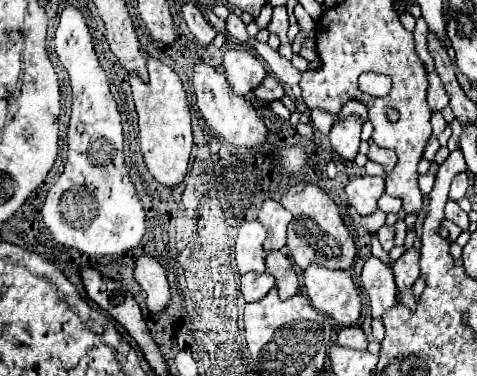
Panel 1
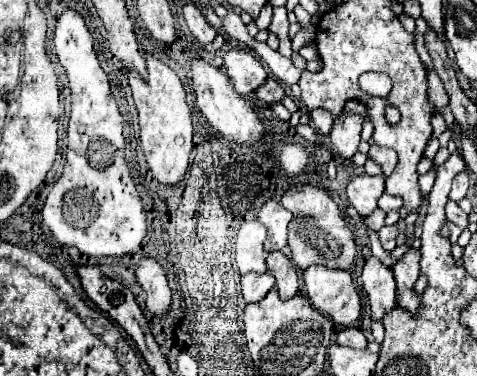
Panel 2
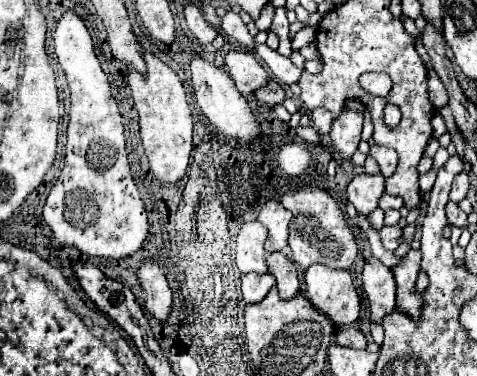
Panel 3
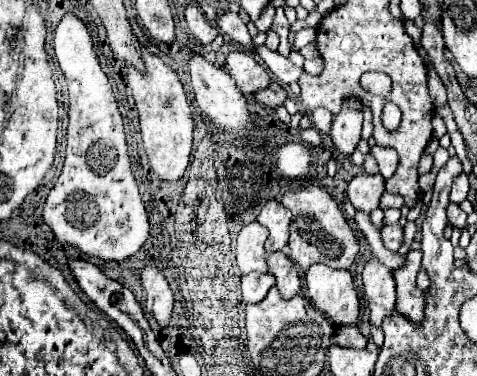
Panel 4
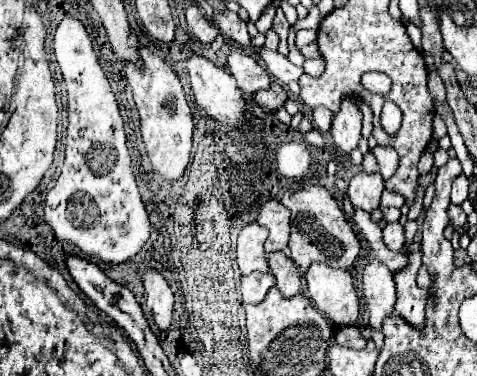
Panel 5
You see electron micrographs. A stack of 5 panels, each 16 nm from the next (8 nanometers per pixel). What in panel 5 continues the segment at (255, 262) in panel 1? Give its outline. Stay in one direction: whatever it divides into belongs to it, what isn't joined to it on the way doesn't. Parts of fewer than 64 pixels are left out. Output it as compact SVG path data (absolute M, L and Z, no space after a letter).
M250 222L242 228L236 248L236 262L242 274L250 274L254 270L268 272L266 252L264 252L266 238L268 238L268 230L258 222Z

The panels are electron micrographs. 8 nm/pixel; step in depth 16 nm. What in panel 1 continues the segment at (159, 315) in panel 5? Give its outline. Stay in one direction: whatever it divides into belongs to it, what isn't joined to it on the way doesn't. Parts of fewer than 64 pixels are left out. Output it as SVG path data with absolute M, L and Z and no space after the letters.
M142 252L134 264L134 278L146 292L150 312L160 312L170 300L170 288L162 264L148 252Z

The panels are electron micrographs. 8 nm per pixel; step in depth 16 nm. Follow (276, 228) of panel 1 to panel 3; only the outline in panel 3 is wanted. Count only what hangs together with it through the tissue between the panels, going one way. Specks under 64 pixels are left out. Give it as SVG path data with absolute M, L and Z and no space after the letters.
M268 200L260 214L258 214L258 222L264 224L268 228L268 238L266 238L266 252L274 252L274 250L282 250L286 246L288 240L288 224L290 224L292 216L290 212L276 200Z

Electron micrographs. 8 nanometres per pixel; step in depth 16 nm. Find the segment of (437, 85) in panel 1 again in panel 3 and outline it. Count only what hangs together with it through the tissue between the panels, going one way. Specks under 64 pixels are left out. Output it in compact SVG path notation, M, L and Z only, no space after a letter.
M433 69L428 71L428 91L431 104L435 110L448 104L446 89Z

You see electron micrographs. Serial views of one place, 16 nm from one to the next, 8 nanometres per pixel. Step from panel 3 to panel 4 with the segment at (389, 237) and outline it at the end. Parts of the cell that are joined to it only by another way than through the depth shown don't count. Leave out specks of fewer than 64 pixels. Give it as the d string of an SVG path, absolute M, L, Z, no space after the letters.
M400 224L384 226L380 234L382 234L382 242L384 242L384 246L386 246L388 250L396 252L396 250L400 248L400 244L402 244L402 226L400 226Z

